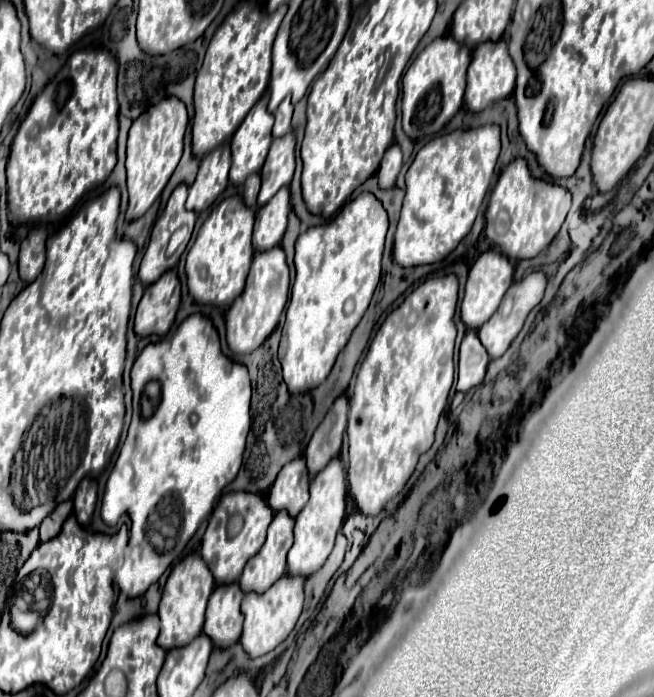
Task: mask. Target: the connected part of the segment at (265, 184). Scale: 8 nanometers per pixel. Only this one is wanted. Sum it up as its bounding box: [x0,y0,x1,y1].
[258,133,294,207]

